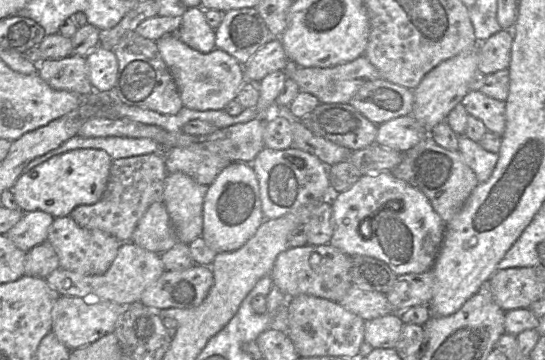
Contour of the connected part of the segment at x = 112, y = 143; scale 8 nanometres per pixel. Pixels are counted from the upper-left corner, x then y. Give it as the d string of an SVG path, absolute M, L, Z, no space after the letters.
M75 136L64 142L58 148L32 160L25 172L32 170L50 158L75 149L92 148L107 152L112 160L151 154L165 153L163 146L149 138L124 138L124 137L81 137Z

